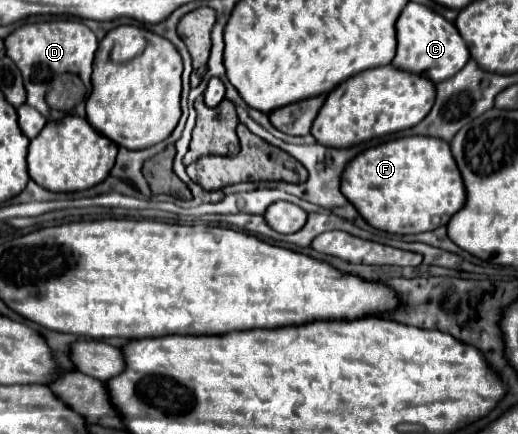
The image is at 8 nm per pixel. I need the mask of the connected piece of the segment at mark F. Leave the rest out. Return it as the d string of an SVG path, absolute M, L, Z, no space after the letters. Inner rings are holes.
M403 137L359 153L341 175L347 201L375 229L399 235L433 231L463 207L465 187L449 143L435 137Z

